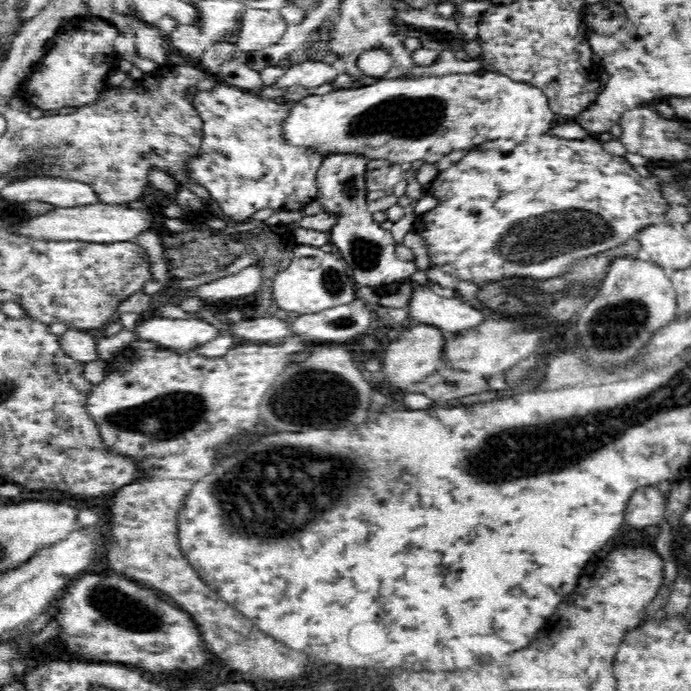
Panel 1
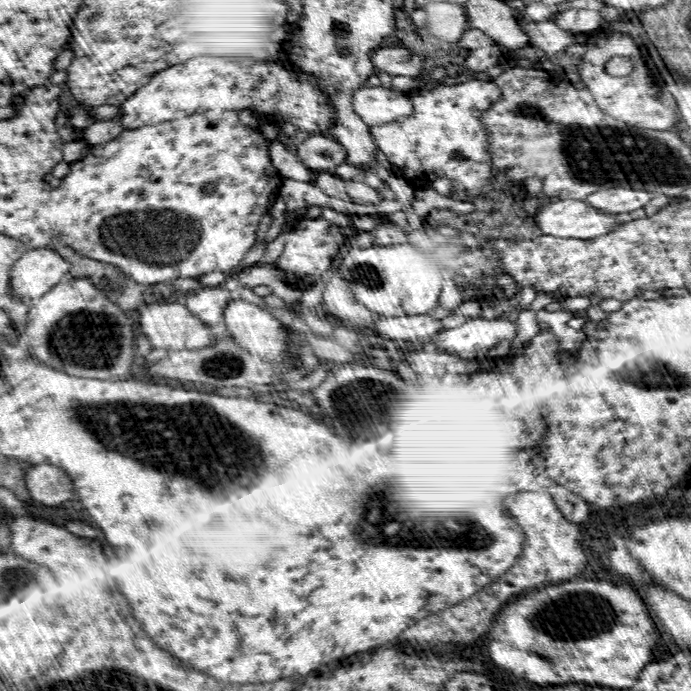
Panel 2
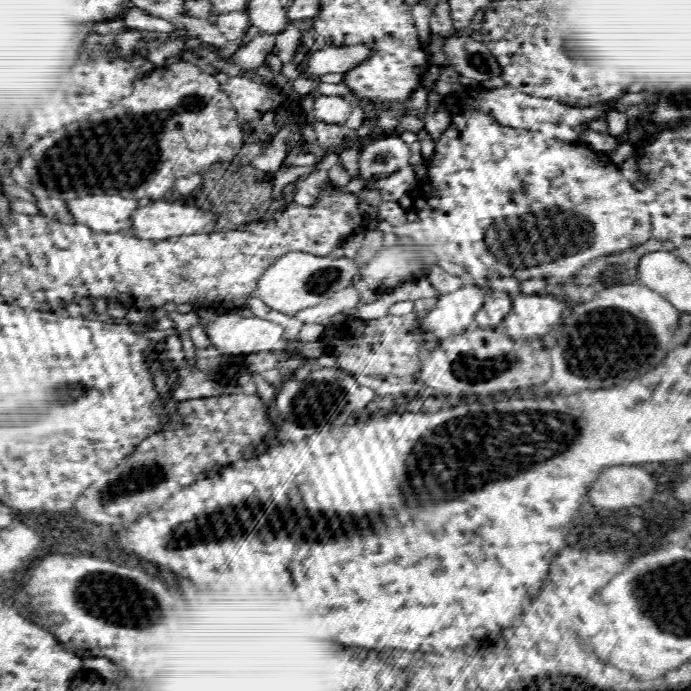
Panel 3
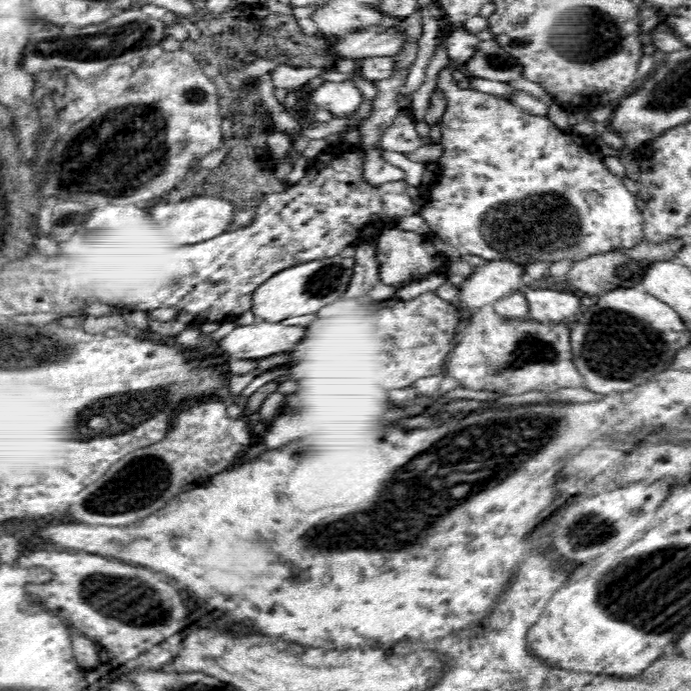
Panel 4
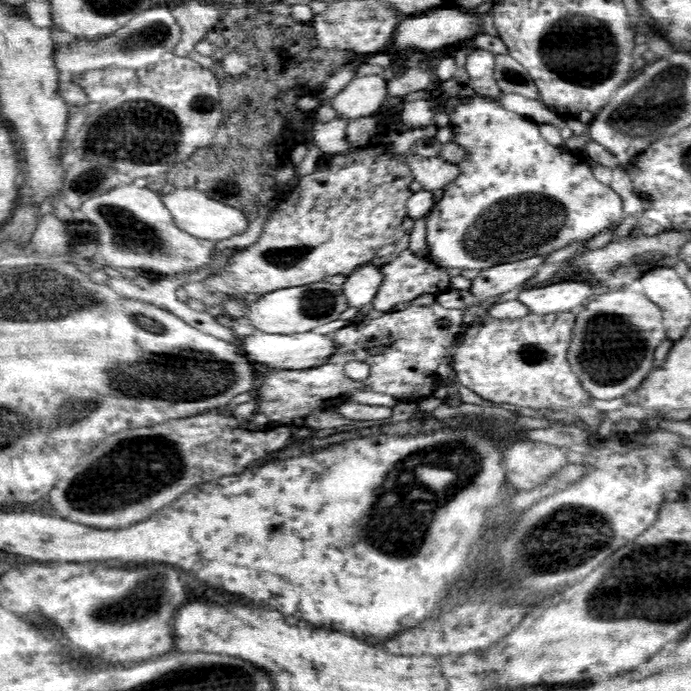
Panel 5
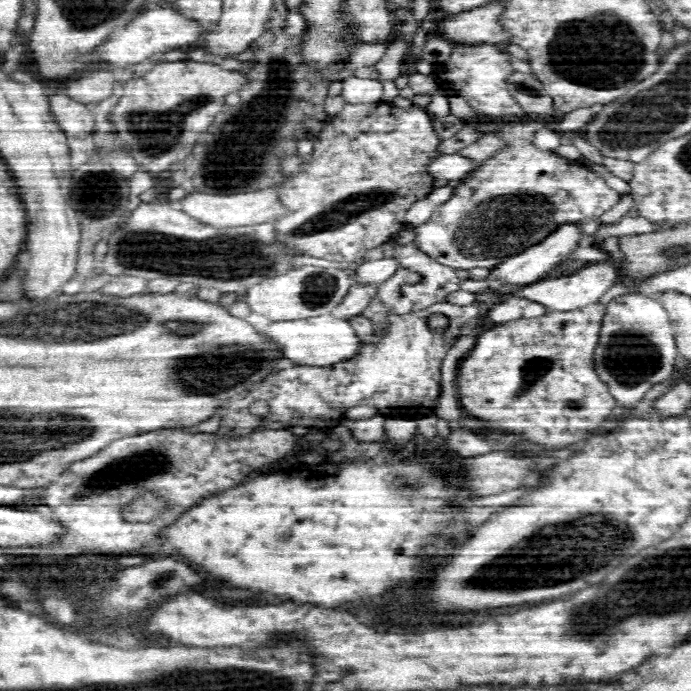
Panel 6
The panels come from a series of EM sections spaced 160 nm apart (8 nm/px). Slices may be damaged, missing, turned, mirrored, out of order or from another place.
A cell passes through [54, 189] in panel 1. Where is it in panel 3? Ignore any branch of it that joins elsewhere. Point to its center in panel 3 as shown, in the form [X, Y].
[102, 213]

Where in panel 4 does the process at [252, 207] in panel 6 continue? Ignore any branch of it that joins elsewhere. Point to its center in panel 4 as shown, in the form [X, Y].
[187, 223]

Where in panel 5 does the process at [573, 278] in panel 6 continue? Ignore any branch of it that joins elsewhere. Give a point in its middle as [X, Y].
[559, 297]

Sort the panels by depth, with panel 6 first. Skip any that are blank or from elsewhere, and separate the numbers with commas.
6, 5, 4, 3, 2, 1

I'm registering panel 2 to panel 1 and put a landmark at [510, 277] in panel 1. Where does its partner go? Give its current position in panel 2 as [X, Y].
[175, 277]

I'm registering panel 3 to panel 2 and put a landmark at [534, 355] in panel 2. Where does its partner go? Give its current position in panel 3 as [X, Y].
[165, 362]

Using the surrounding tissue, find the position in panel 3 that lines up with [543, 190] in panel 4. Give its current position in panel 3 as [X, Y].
[540, 196]

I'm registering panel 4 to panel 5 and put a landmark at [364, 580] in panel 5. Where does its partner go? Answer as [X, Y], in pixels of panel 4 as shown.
[372, 579]

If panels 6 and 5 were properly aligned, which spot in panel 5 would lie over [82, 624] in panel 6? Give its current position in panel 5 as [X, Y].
[80, 634]

